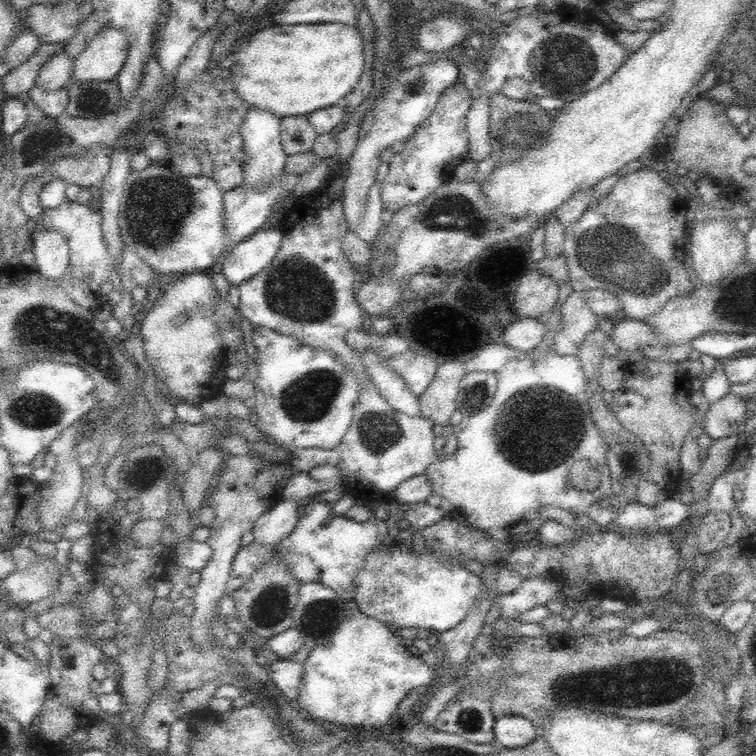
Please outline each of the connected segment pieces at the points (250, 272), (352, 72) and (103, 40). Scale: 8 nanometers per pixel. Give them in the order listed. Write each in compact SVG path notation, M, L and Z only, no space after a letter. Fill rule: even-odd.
M264 226L254 232L247 240L236 244L224 255L224 277L231 285L239 286L270 265L278 254L282 242L282 232Z
M318 22L318 24L278 24L265 27L248 42L234 48L235 62L230 67L234 92L249 108L271 112L280 117L309 115L320 108L343 103L352 89L357 86L364 68L362 36L358 28L339 22Z
M104 28L73 60L70 81L108 82L114 80L129 53L130 41L123 30Z

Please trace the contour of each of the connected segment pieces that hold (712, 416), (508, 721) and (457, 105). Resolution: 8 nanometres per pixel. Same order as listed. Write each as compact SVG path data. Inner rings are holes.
M726 394L722 400L718 400L714 404L710 405L706 416L704 416L704 432L714 441L720 440L720 438L728 438L732 436L734 432L740 434L744 430L746 421L748 420L747 404L742 398L738 398L733 394Z
M504 716L495 720L495 742L503 748L520 748L531 744L539 729L522 716Z
M460 80L443 90L432 114L407 138L404 149L389 160L389 171L381 180L384 210L395 213L410 204L419 205L438 187L452 181L456 165L468 157L470 143L465 118L472 102L471 92Z

